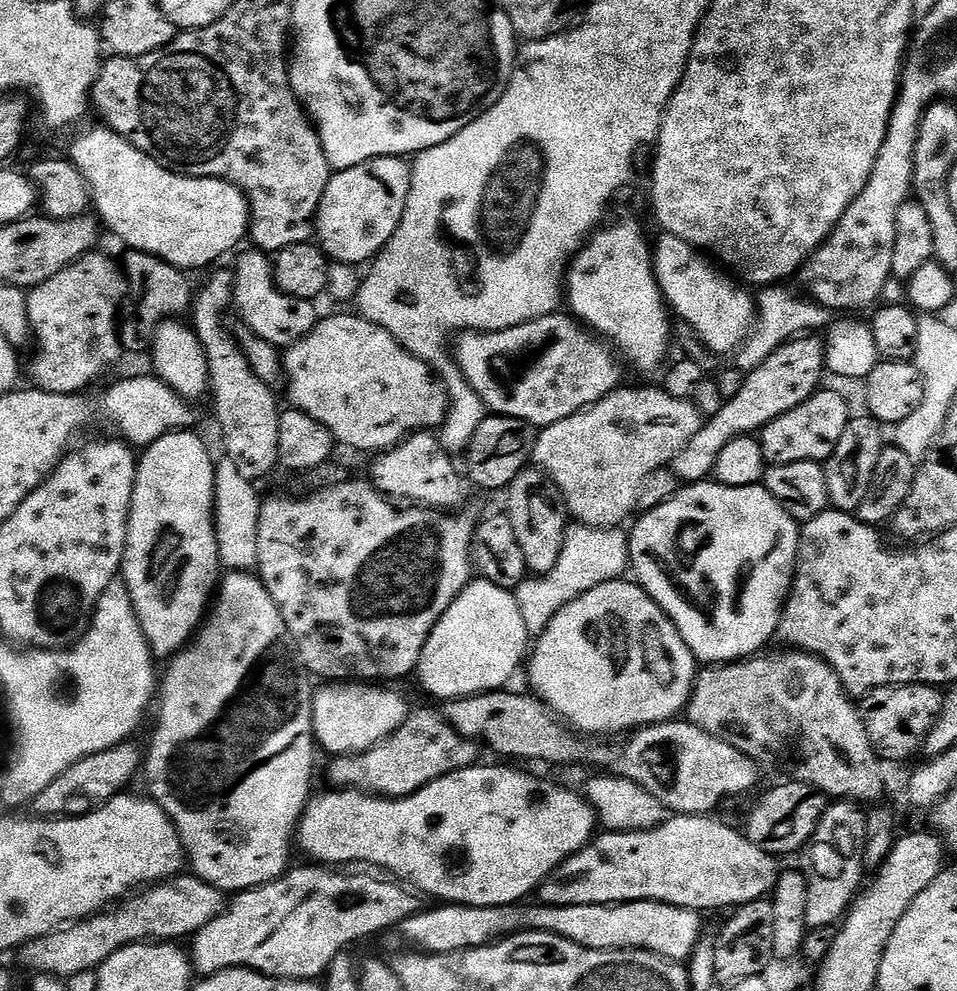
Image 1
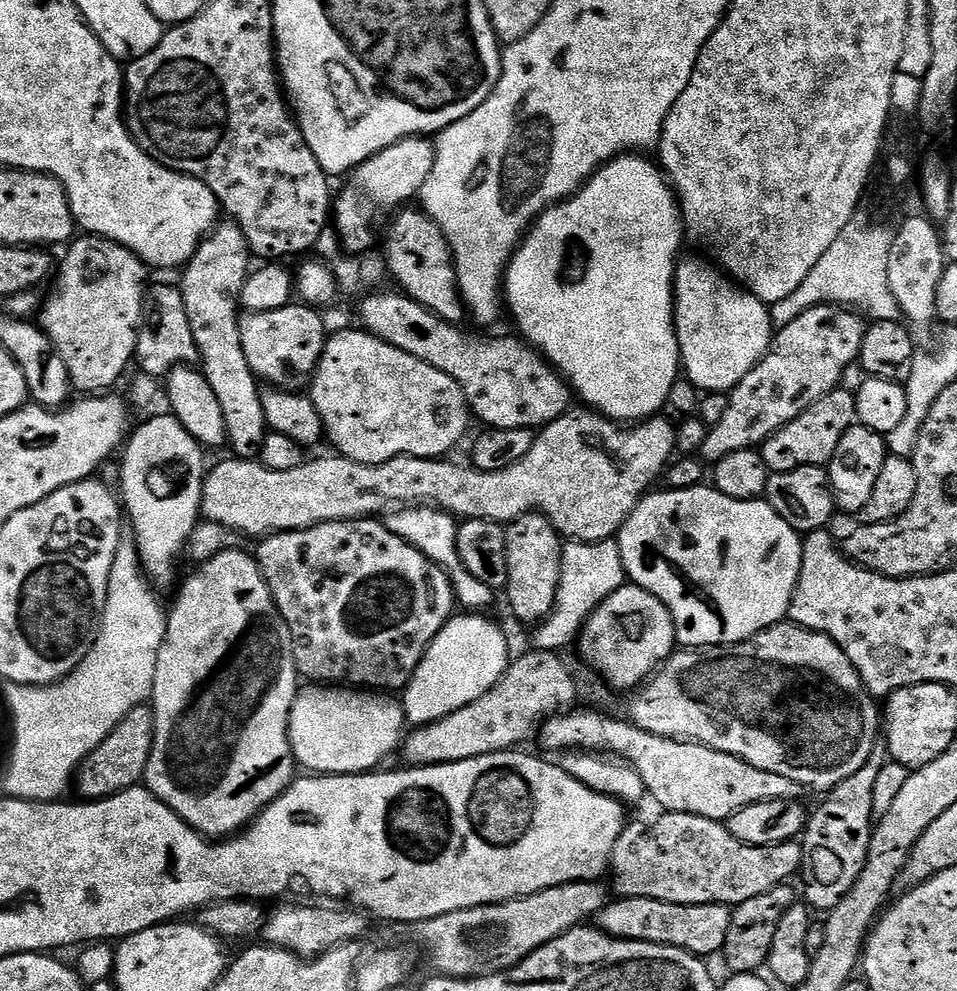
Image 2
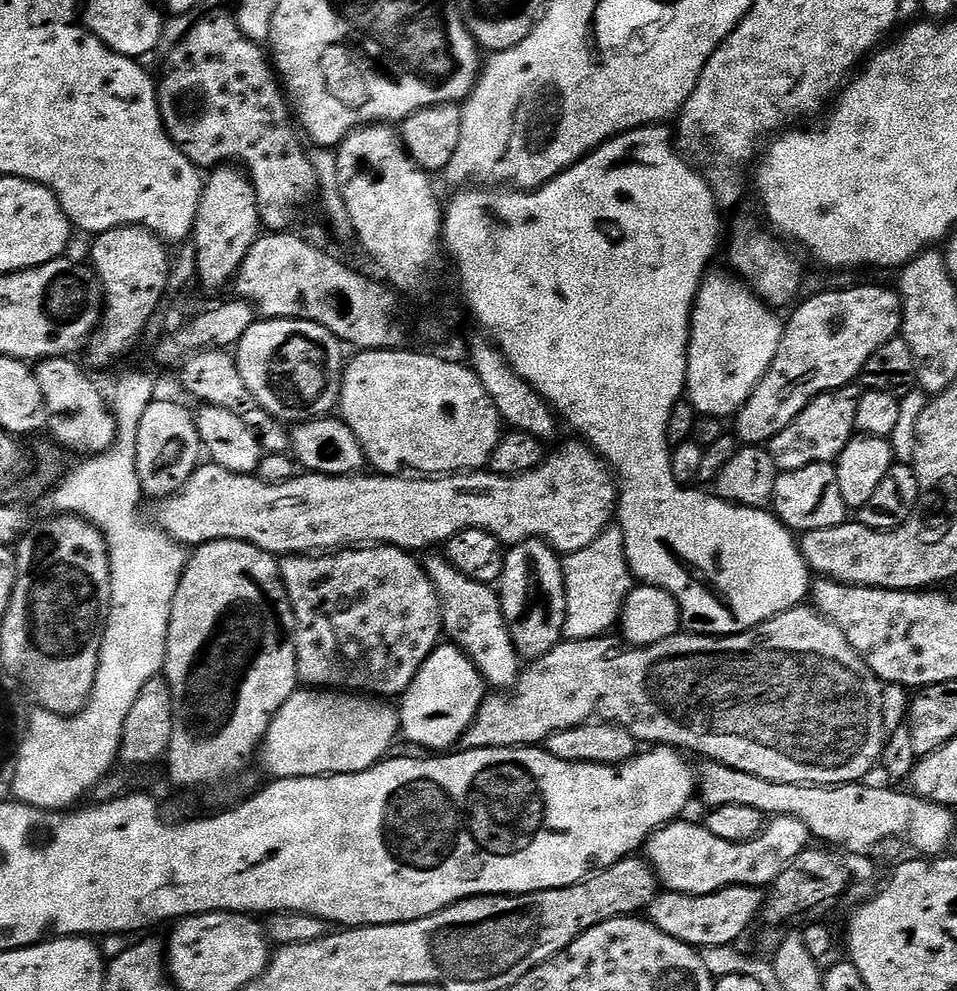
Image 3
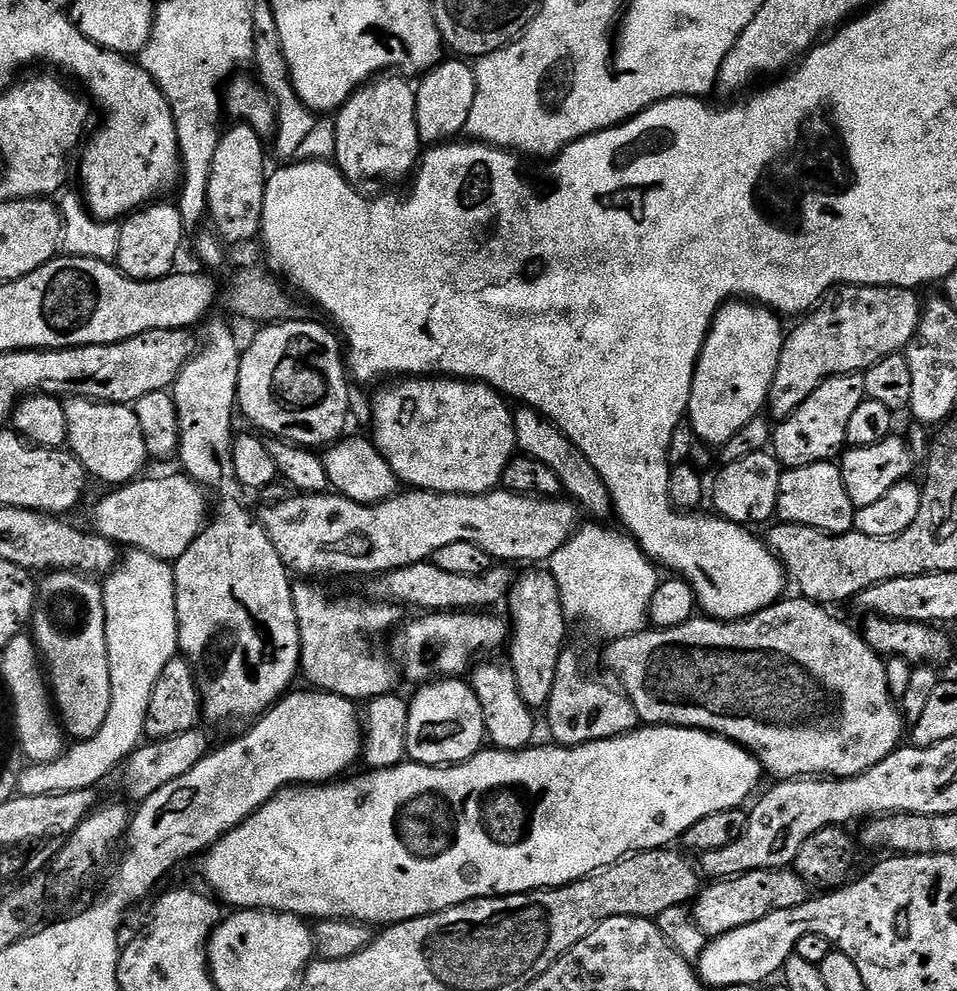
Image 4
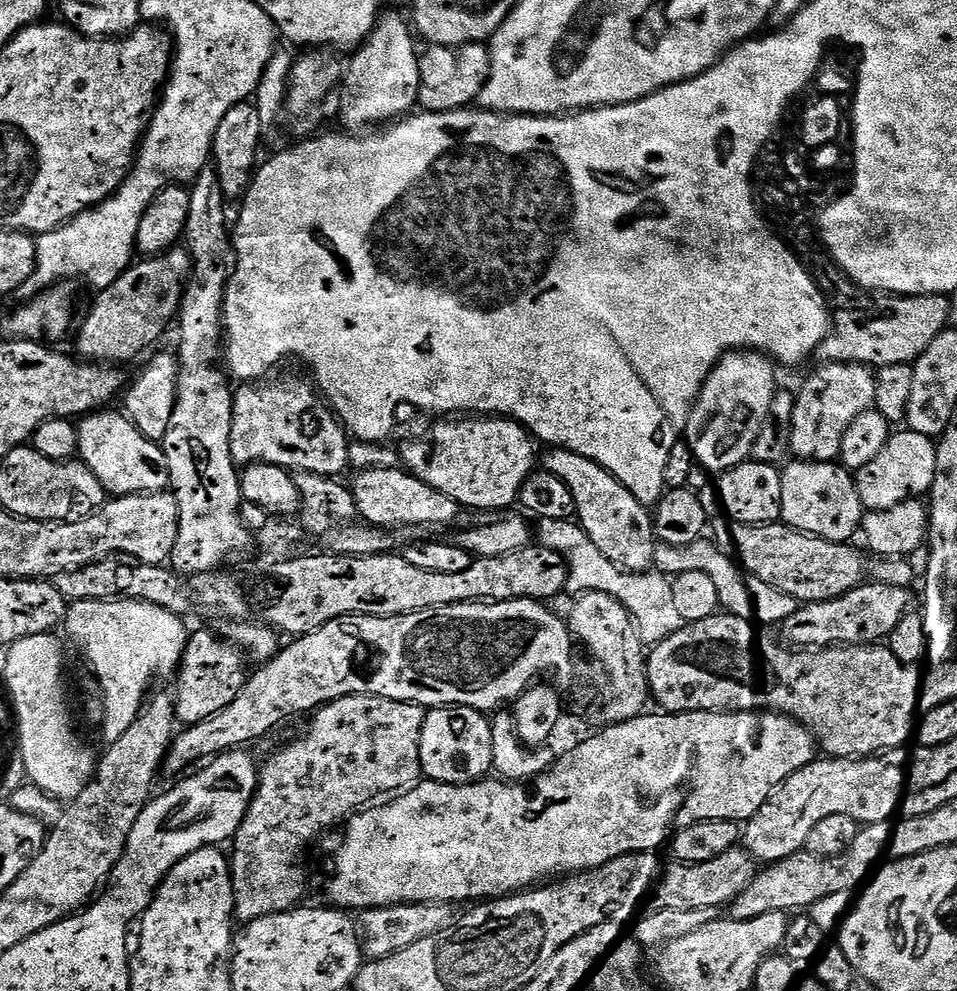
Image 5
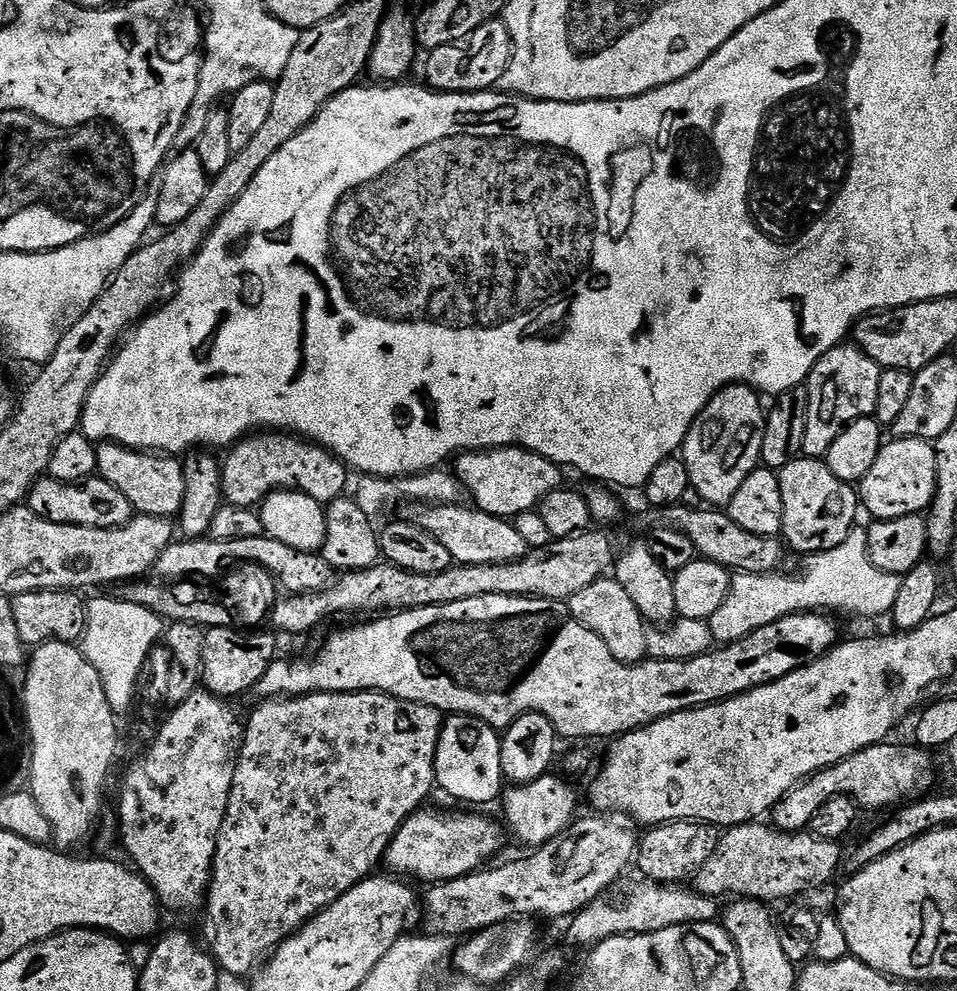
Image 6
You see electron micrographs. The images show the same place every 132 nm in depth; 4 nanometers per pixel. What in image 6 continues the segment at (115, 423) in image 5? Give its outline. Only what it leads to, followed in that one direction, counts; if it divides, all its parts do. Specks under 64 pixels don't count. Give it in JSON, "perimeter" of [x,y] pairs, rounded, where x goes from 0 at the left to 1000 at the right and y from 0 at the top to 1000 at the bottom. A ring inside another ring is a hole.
{"perimeter":[[[109,446],[100,454],[100,475],[103,483],[121,491],[145,520],[187,522],[194,503],[192,470],[187,463],[176,458],[143,456],[125,448]]]}

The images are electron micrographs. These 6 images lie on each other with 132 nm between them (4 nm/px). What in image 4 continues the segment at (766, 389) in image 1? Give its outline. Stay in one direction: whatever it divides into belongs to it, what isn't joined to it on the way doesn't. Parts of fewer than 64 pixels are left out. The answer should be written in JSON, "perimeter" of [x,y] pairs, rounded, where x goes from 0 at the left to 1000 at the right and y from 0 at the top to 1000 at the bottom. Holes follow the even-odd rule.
{"perimeter":[[[904,287],[878,289],[865,296],[847,315],[835,324],[832,332],[824,334],[819,341],[819,352],[813,361],[813,373],[805,390],[800,416],[808,425],[820,424],[859,385],[868,379],[889,379],[901,377],[922,361],[944,356],[959,333],[963,303],[952,291],[914,291]]]}

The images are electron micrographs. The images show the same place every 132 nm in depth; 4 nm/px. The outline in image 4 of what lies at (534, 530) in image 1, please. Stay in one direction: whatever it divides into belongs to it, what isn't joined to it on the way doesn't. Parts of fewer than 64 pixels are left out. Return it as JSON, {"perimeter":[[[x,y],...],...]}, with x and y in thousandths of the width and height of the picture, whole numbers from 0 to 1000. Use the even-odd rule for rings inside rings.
{"perimeter":[[[565,575],[565,577],[548,577],[544,581],[540,580],[531,595],[530,609],[533,655],[535,654],[533,672],[541,688],[541,700],[545,702],[545,708],[552,714],[567,715],[579,696],[583,664],[591,650],[589,641],[596,637],[596,631],[589,625],[583,591],[579,587],[577,578]]]}

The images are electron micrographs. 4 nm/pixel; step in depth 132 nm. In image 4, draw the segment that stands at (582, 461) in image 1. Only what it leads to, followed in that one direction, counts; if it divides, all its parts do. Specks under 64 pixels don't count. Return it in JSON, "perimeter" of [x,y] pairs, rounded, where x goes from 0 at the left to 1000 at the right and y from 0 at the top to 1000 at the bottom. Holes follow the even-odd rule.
{"perimeter":[[[191,478],[164,484],[143,482],[109,501],[96,517],[99,540],[110,541],[122,551],[152,557],[166,565],[183,567],[209,540],[219,521],[214,493]],[[346,494],[342,496],[328,496],[325,498],[305,498],[294,509],[281,509],[275,514],[276,518],[271,518],[270,524],[280,536],[280,542],[286,547],[286,551],[290,555],[290,563],[295,563],[295,567],[301,572],[302,578],[309,577],[365,577],[368,581],[380,581],[386,579],[400,579],[410,577],[413,573],[423,573],[429,569],[442,569],[450,562],[452,557],[462,555],[462,551],[470,551],[470,547],[491,547],[495,551],[504,551],[504,555],[508,555],[508,559],[513,561],[515,566],[531,567],[527,565],[564,565],[571,567],[578,561],[585,552],[598,542],[598,538],[604,532],[603,510],[599,509],[592,503],[565,503],[563,501],[542,501],[536,496],[528,496],[526,494],[515,494],[504,498],[503,501],[488,501],[487,498],[466,498],[465,496],[441,496],[438,494],[422,494],[417,498],[401,505],[397,509],[374,509],[356,501]]]}

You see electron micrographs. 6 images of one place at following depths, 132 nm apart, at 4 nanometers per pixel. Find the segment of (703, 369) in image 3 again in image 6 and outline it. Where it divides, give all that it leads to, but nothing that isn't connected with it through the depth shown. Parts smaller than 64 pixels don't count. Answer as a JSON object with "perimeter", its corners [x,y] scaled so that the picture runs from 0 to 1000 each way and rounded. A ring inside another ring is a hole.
{"perimeter":[[[765,387],[755,392],[752,397],[734,414],[731,421],[723,427],[719,441],[715,443],[713,463],[721,478],[722,495],[732,501],[740,511],[759,511],[771,498],[771,490],[780,486],[780,482],[788,473],[795,471],[794,455],[798,441],[798,425],[800,412],[794,409],[795,397],[781,387]]]}

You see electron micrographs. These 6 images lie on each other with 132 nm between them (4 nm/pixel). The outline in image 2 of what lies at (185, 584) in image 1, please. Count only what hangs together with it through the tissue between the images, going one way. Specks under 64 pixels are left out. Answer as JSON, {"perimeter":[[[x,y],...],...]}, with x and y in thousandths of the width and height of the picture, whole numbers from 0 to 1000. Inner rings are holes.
{"perimeter":[[[179,418],[163,420],[145,432],[146,429],[135,439],[127,456],[127,461],[130,460],[130,469],[125,472],[125,490],[130,494],[127,507],[132,512],[137,532],[139,529],[145,542],[143,552],[146,568],[150,571],[154,584],[160,590],[180,589],[184,585],[184,568],[187,567],[191,557],[193,560],[205,531],[211,525],[215,456],[211,449],[196,437],[194,430],[190,430],[190,426],[186,426]]]}

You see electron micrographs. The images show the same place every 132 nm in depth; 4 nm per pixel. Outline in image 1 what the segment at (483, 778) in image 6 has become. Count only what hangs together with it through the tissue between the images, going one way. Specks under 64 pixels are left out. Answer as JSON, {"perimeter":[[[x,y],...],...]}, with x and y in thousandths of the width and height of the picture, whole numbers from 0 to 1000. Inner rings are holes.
{"perimeter":[[[494,584],[470,607],[466,620],[454,632],[445,652],[441,656],[439,671],[434,681],[439,682],[439,690],[459,708],[481,706],[485,702],[498,702],[501,698],[517,698],[526,695],[527,690],[539,677],[544,677],[554,658],[554,640],[550,628],[545,628],[545,616],[541,616],[538,596],[522,593],[510,585]]]}

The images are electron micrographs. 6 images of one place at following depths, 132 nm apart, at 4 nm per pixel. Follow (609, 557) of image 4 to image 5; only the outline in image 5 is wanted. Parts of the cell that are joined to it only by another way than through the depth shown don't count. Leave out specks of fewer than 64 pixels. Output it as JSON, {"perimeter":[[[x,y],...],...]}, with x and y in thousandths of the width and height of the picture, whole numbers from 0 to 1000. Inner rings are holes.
{"perimeter":[[[601,524],[588,525],[587,527],[563,526],[558,533],[563,552],[574,553],[584,559],[594,571],[595,598],[609,599],[612,597],[628,597],[637,599],[650,607],[660,625],[660,631],[665,633],[665,639],[669,641],[669,647],[674,652],[680,652],[700,644],[717,627],[708,624],[704,616],[702,603],[702,585],[693,576],[678,575],[671,578],[651,577],[644,573],[629,559],[621,547],[606,534]]]}

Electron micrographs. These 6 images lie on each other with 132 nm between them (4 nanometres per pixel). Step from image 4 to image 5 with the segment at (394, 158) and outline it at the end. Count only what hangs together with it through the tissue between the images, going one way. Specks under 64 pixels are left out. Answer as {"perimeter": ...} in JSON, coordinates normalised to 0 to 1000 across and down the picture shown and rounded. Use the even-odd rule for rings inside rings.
{"perimeter":[[[402,11],[383,40],[367,55],[368,62],[362,65],[357,88],[353,93],[355,121],[364,128],[361,130],[365,134],[375,134],[376,125],[401,127],[417,122],[436,108],[439,99],[439,57],[431,36],[433,32],[427,21],[425,24],[416,13]]]}

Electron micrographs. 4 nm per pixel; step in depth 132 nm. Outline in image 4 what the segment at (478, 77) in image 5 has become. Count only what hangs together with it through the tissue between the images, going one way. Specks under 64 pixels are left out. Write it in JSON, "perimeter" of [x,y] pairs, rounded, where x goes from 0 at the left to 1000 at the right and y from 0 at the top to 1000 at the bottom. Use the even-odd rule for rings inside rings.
{"perimeter":[[[481,59],[465,60],[450,73],[438,78],[435,91],[435,126],[439,140],[444,146],[456,147],[461,143],[471,142],[489,127],[491,107],[495,107],[497,98],[497,74],[492,64]]]}

